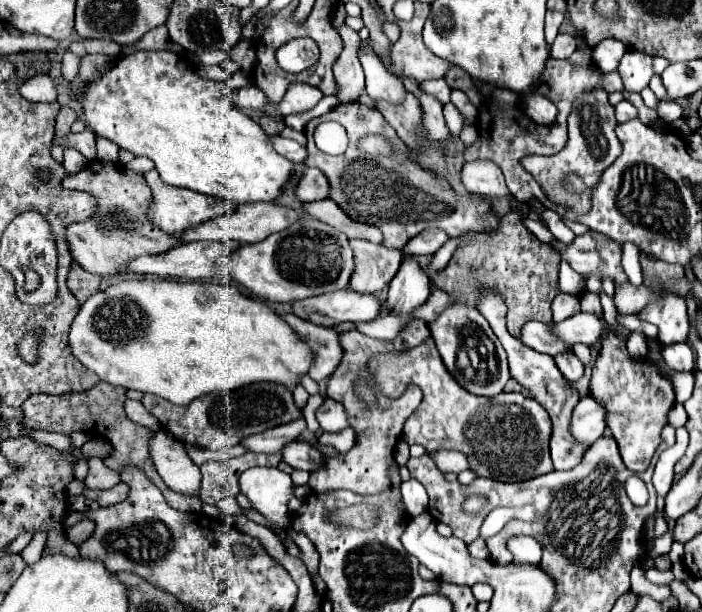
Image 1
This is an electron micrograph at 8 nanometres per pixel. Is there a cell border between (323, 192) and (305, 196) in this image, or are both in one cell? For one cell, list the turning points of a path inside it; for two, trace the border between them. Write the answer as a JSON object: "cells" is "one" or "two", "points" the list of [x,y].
{"cells":"one","points":[[314,192]]}

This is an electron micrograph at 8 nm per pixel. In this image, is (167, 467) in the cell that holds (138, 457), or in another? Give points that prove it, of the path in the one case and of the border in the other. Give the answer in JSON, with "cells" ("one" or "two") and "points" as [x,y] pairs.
{"cells":"two","points":[[155,432],[155,437],[151,440],[150,452],[154,465],[160,477],[164,480],[166,487],[173,492],[179,493],[179,496],[199,496]]}

